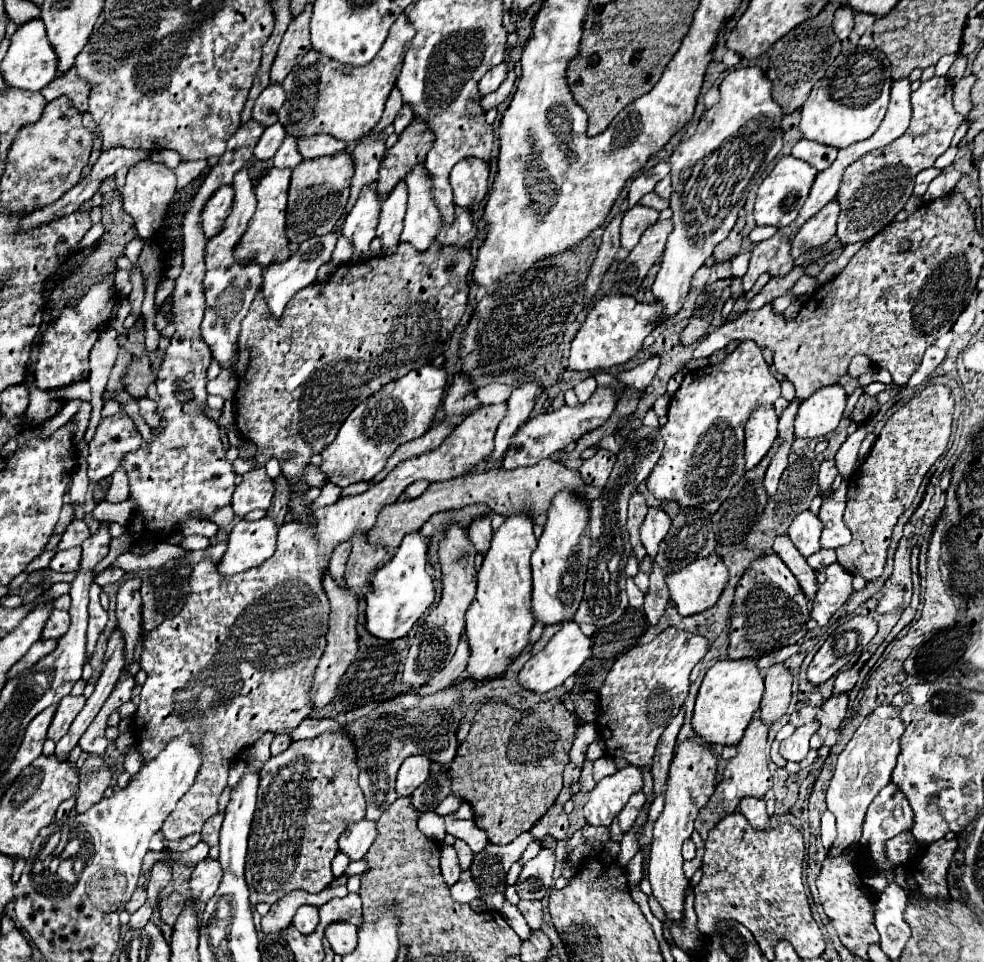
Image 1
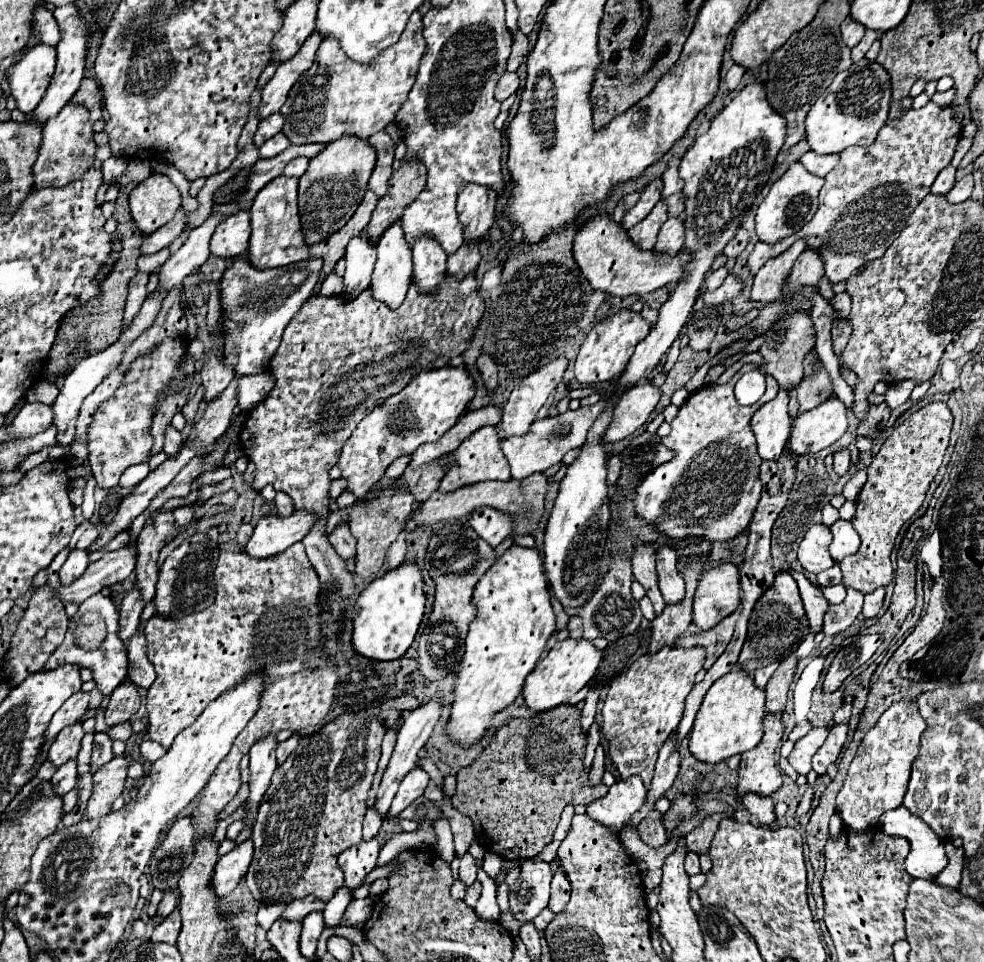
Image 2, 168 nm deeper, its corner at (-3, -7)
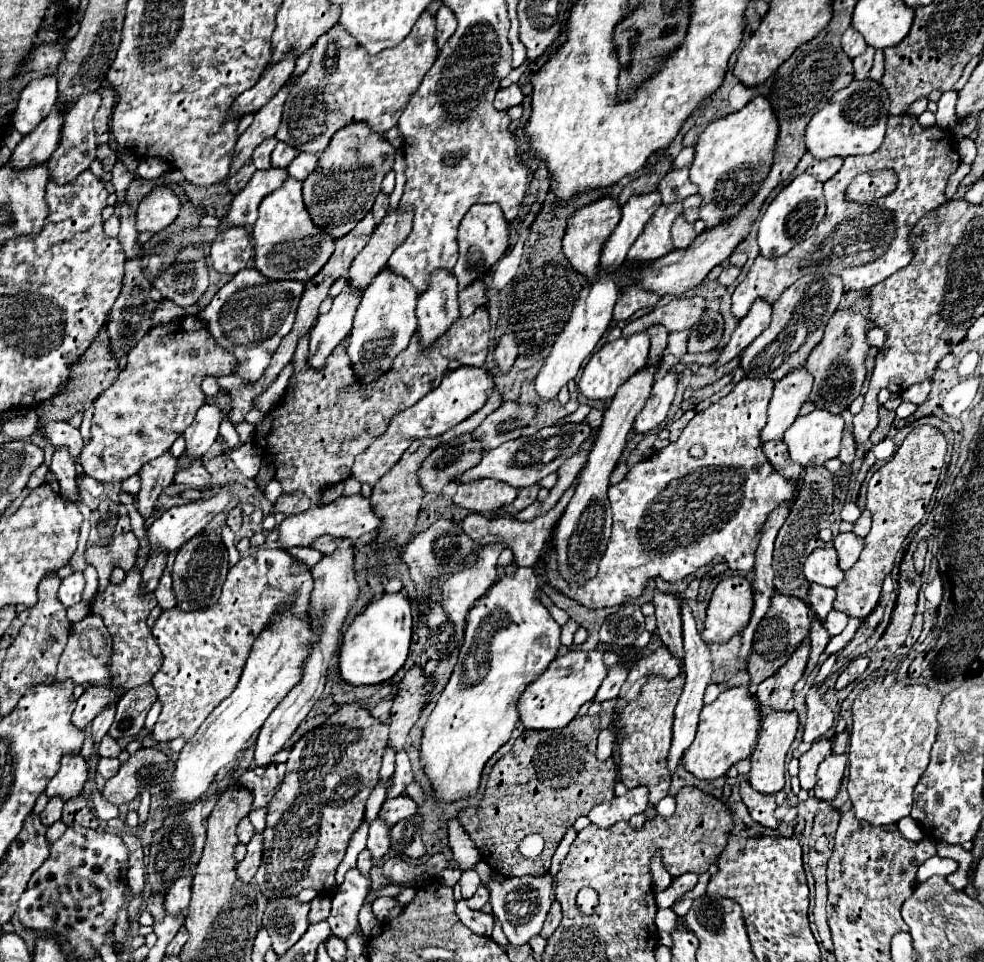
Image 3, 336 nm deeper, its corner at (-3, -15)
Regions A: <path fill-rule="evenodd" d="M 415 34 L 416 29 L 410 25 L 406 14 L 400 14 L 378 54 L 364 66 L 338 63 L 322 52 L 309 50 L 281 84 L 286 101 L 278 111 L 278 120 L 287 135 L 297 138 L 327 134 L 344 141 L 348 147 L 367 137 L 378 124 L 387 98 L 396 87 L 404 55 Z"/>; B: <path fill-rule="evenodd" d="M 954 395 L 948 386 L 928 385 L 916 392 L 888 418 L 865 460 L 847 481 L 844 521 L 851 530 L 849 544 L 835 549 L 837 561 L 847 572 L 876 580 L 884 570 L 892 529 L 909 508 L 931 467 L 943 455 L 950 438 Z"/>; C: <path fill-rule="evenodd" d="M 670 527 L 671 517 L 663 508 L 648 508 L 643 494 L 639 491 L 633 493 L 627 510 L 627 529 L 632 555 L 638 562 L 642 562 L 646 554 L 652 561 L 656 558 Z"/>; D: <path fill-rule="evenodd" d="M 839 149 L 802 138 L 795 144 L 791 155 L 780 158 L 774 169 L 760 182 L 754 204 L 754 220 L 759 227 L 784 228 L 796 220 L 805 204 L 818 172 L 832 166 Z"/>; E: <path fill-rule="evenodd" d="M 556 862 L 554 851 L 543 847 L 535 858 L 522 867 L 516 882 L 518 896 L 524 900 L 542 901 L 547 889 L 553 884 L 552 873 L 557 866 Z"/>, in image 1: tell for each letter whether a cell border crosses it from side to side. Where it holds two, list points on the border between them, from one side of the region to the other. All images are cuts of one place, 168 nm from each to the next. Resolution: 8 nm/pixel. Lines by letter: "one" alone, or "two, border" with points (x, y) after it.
A: one
B: one
C: two, border (649, 508), (640, 526), (641, 543), (647, 553)
D: two, border (791, 155), (804, 159), (818, 171)
E: one

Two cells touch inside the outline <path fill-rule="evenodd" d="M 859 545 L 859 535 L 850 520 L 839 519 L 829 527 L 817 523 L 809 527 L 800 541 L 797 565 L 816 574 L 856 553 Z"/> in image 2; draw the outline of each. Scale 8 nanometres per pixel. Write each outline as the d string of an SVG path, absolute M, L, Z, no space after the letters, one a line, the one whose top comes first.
M839 519L829 526L832 541L828 545L832 559L840 563L844 557L856 553L859 550L860 538L850 520Z
M823 523L811 525L805 532L797 550L797 565L805 571L819 573L831 567L835 561L828 550L832 541L831 530Z

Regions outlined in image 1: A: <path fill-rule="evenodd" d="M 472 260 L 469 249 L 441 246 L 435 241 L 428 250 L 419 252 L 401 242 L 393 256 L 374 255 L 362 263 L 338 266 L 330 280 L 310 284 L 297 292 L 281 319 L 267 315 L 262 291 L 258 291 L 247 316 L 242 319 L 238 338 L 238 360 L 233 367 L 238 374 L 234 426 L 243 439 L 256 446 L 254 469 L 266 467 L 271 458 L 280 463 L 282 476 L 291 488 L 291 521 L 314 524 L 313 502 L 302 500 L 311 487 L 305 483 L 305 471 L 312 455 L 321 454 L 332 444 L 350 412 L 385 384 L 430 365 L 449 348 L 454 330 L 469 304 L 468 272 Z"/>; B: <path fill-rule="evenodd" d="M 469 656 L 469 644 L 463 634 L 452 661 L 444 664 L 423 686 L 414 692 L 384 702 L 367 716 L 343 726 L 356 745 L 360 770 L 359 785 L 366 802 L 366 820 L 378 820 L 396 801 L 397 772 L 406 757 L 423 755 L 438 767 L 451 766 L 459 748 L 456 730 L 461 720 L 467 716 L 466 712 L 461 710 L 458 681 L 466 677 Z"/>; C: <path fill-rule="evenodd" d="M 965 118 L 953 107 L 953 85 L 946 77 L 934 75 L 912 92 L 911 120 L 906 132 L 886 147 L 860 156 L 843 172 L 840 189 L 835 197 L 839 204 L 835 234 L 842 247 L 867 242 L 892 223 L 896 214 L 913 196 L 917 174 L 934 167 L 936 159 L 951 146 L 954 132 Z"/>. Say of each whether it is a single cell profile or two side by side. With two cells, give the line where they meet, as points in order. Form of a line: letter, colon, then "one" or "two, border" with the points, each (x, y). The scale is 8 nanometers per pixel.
A: one
B: two, border (457, 683), (455, 682), (433, 694), (421, 695), (414, 691)
C: one

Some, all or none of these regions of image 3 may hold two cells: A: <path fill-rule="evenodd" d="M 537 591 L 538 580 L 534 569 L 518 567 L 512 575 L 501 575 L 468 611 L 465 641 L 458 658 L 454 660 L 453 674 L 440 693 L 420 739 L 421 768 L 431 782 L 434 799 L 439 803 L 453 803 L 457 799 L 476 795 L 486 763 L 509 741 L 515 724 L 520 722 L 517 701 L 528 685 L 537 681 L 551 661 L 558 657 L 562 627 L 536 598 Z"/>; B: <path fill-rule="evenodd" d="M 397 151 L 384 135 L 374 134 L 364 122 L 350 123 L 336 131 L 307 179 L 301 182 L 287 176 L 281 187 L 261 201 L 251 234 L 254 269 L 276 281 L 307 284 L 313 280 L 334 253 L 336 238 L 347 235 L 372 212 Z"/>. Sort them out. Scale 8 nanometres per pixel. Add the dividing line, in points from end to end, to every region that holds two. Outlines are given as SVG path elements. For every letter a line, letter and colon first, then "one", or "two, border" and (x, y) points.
A: one
B: two, border (302, 182), (302, 199), (310, 218), (335, 238)

